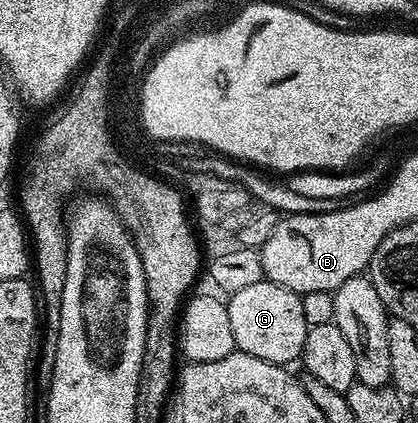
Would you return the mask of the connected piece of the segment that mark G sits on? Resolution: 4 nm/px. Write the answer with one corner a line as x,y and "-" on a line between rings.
262,281
247,285
247,289
239,289
239,293
228,296
227,306
236,350
282,365
293,365
293,362
301,359
310,325
303,317
298,292
280,287
278,283

